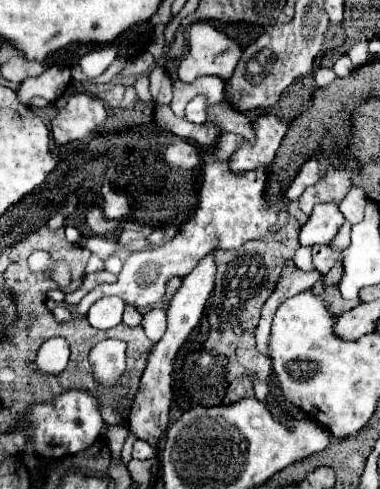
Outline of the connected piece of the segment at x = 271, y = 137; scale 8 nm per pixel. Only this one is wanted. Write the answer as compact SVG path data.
M265 114L253 122L253 128L257 134L257 142L255 144L243 142L233 152L233 156L229 160L231 170L243 172L243 170L253 170L253 168L269 164L275 158L277 148L287 132L287 122L279 120L271 114Z

